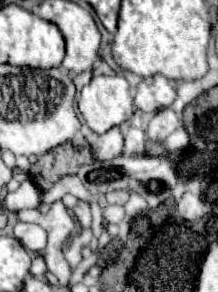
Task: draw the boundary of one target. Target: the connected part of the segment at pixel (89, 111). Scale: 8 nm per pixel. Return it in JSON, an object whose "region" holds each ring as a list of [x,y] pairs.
{"region":[[[94,76],[78,98],[78,110],[88,128],[104,134],[134,114],[132,92],[124,76]]]}

